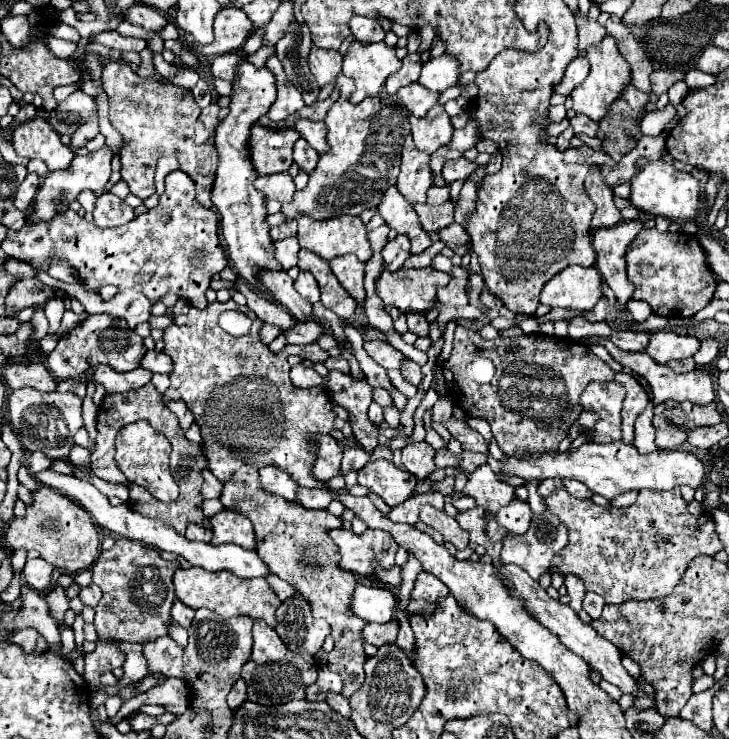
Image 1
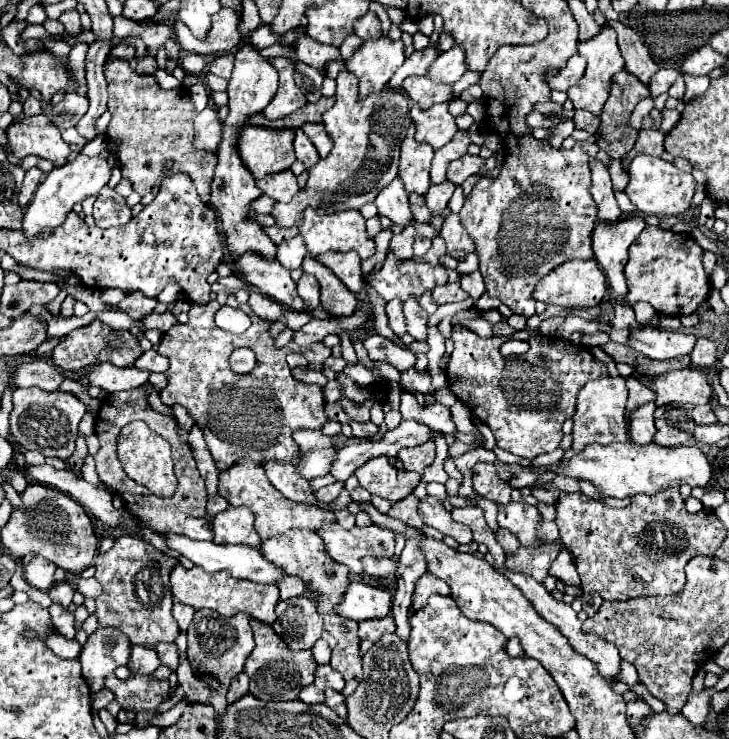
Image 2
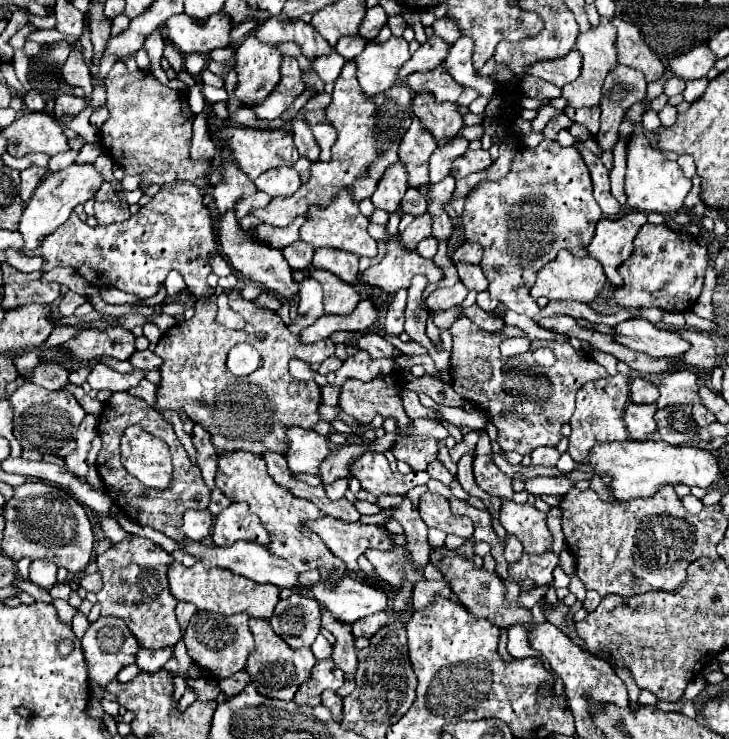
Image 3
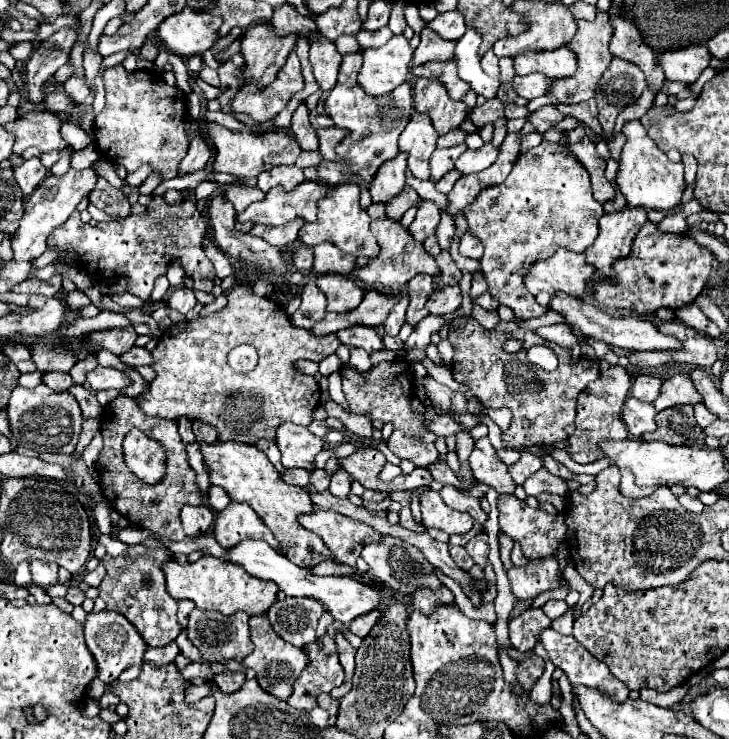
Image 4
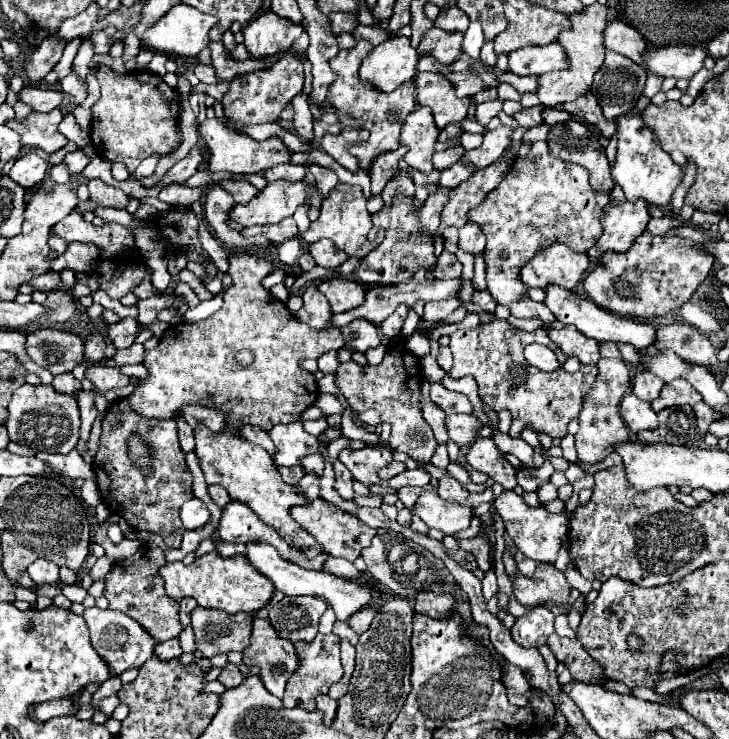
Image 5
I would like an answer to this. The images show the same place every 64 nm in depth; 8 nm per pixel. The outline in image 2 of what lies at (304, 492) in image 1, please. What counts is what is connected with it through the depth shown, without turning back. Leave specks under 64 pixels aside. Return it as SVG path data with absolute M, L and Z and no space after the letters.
M334 482L334 484L326 486L326 488L316 490L316 496L318 496L318 500L334 502L334 500L340 496L340 492L342 492L342 490L344 490L344 482Z

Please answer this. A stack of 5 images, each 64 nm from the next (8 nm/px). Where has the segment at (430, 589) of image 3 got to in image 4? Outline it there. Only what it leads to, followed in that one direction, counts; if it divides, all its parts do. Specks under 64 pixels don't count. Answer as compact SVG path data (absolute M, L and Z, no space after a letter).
M444 586L440 590L430 590L430 588L418 588L412 596L412 608L424 614L436 612L438 606L444 604L454 604L454 594Z

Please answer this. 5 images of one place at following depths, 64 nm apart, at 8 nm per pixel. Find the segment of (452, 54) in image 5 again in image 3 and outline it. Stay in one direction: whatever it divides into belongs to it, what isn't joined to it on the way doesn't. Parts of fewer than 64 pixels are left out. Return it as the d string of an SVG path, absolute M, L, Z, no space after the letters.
M430 34L428 40L424 44L420 44L420 48L412 54L408 64L404 64L404 68L400 68L400 74L398 74L400 80L404 80L412 72L436 68L444 60L444 56L448 56L448 48L450 48L450 44L444 44L436 34Z

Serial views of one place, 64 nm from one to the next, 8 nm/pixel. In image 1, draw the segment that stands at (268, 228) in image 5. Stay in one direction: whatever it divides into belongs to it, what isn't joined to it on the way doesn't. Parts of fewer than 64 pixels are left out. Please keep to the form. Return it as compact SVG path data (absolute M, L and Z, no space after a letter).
M296 220L292 222L284 222L280 226L272 226L270 228L270 238L272 240L284 240L288 236L296 236Z

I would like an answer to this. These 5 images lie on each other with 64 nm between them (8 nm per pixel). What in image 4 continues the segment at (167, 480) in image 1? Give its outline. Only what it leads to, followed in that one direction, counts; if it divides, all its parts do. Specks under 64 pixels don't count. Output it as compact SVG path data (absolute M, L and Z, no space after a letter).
M136 428L124 438L124 462L148 484L154 484L164 476L164 448Z

